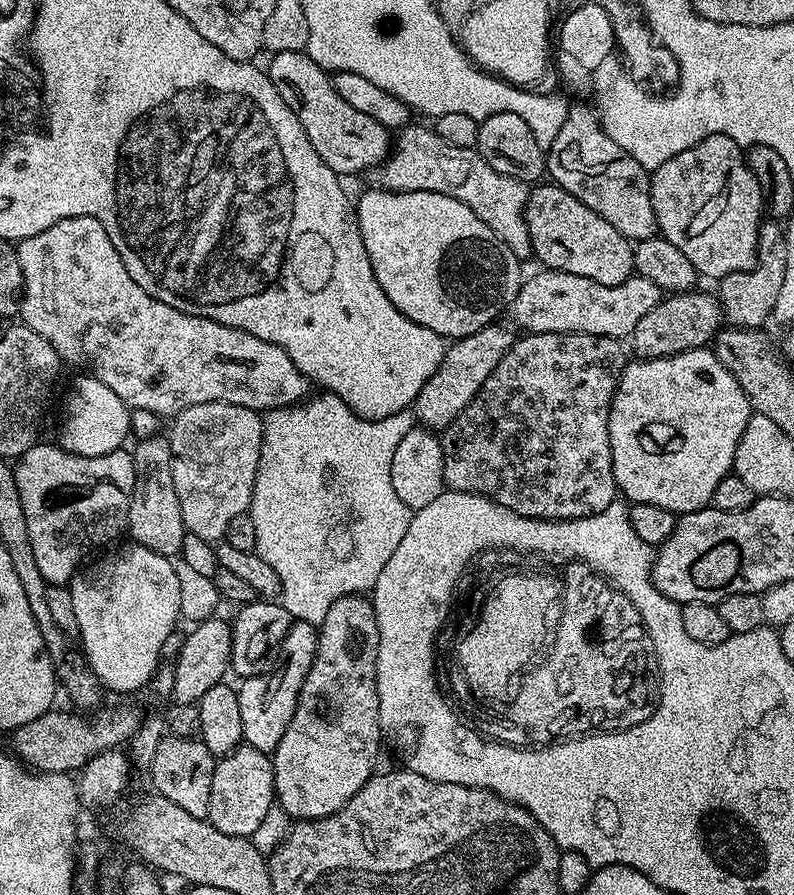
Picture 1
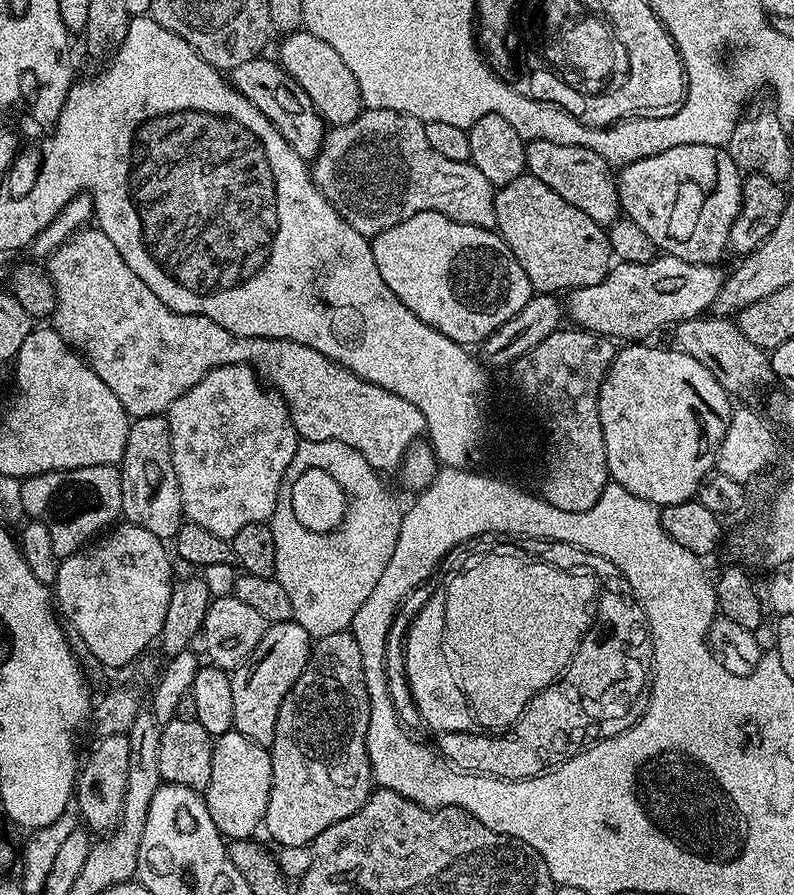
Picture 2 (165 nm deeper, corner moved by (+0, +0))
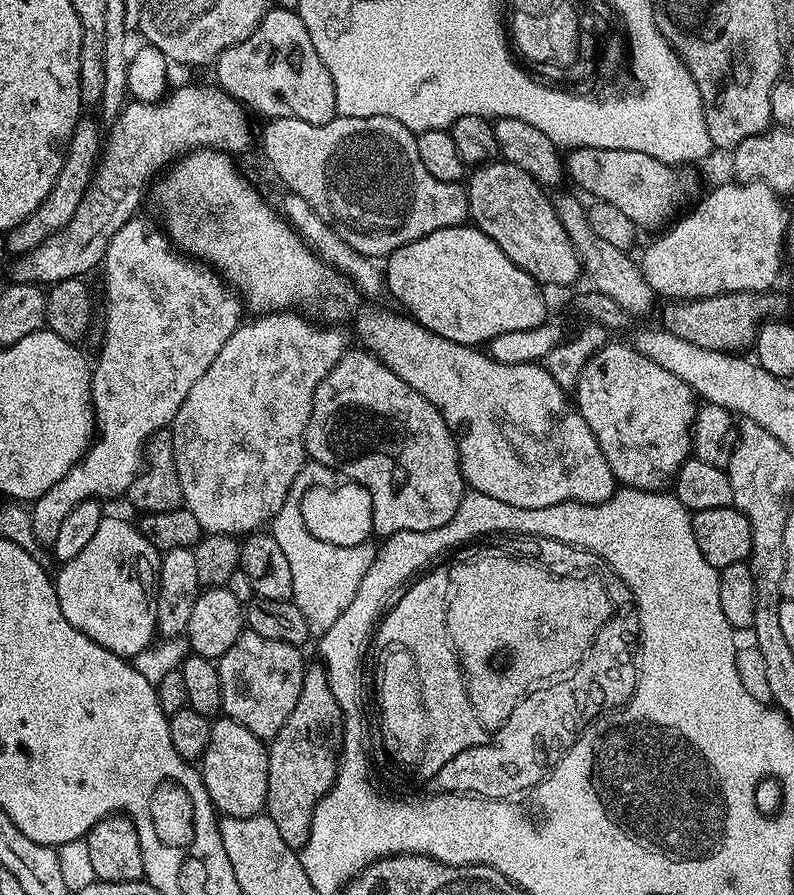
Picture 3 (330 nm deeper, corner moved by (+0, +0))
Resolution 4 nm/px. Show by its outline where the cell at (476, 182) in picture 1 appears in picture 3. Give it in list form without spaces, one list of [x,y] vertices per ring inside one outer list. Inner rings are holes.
[[[278,116],[267,121],[264,133],[258,140],[264,143],[264,156],[272,163],[274,171],[287,191],[298,194],[310,202],[310,206],[354,250],[363,256],[387,258],[391,252],[434,234],[434,230],[455,228],[469,219],[468,194],[463,183],[438,182],[430,170],[426,170],[418,154],[417,133],[411,132],[394,118],[350,118],[335,116],[325,124],[302,122],[298,118]]]

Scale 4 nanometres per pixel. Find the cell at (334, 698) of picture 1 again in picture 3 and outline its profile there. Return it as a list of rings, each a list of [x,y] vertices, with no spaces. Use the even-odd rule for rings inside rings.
[[[309,667],[304,673],[298,706],[286,718],[282,730],[267,745],[268,803],[266,814],[278,826],[286,846],[300,849],[310,834],[312,811],[334,786],[340,768],[340,743],[344,740],[344,715],[330,690],[323,667]]]

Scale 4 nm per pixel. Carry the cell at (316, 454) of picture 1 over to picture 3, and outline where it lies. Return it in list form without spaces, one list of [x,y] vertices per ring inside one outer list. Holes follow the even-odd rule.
[[[306,462],[301,466],[300,480],[294,478],[290,490],[286,494],[286,502],[282,502],[282,510],[270,521],[270,533],[282,546],[286,559],[290,562],[290,571],[294,577],[294,594],[292,600],[302,610],[308,623],[308,635],[318,638],[338,622],[338,618],[354,602],[354,594],[358,594],[358,585],[362,582],[366,570],[370,570],[370,562],[374,562],[377,545],[367,542],[356,546],[334,546],[320,541],[307,529],[302,512],[296,512],[296,500],[303,500],[308,492],[308,484],[316,487],[316,480],[324,480],[327,476],[332,481],[338,473],[334,468],[327,468],[315,462]]]

